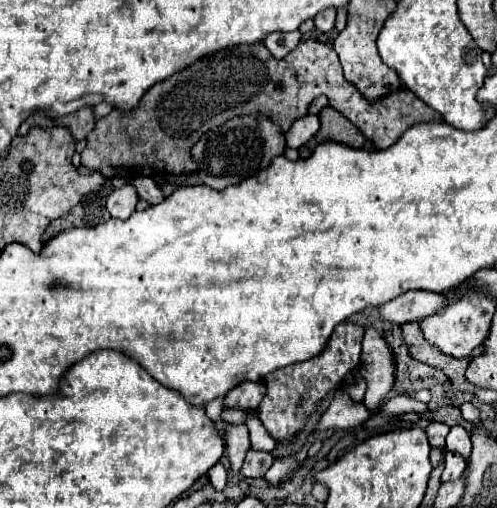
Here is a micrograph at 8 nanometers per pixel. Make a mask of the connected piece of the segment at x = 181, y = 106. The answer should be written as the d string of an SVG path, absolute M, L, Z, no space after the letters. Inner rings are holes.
M314 39L302 41L284 59L272 59L262 43L236 45L206 55L156 83L144 93L136 109L126 113L114 109L110 115L98 119L96 127L86 137L88 147L82 151L82 165L108 179L134 179L164 169L168 173L190 173L198 169L190 149L208 129L226 123L230 117L266 113L288 131L296 119L308 115L308 107L318 95L326 95L330 105L346 115L378 149L396 143L414 123L440 119L434 109L424 105L406 87L378 103L368 103L352 83L344 79L336 51ZM166 131L176 133L168 135Z

